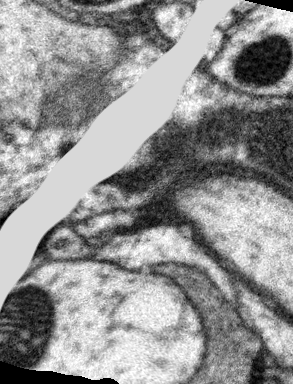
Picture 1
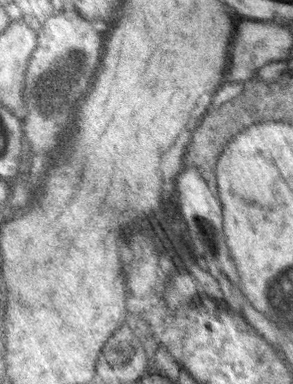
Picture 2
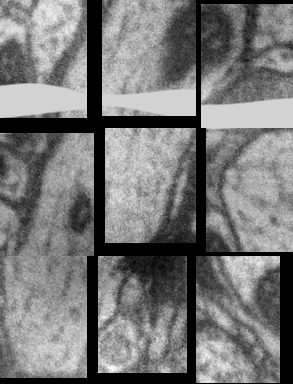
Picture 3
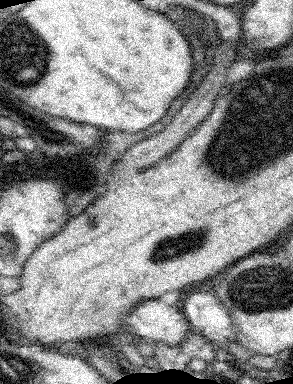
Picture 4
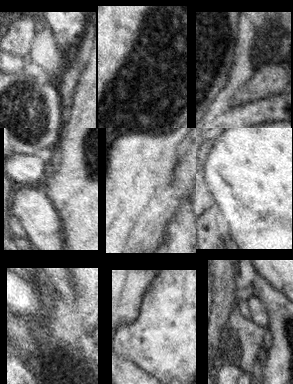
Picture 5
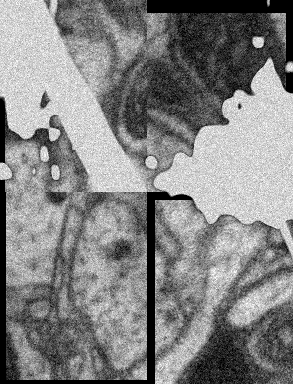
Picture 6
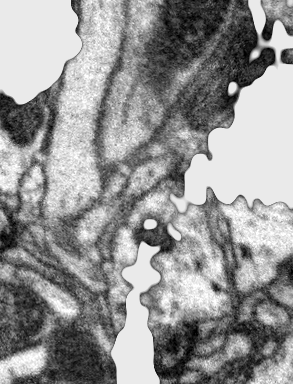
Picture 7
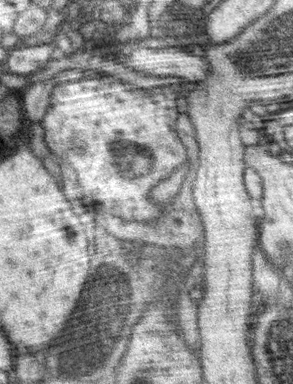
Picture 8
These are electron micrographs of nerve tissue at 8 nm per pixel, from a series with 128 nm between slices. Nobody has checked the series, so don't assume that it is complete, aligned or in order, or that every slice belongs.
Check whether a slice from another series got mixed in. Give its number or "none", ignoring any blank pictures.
none

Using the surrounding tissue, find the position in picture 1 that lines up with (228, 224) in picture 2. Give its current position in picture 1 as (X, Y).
(116, 273)

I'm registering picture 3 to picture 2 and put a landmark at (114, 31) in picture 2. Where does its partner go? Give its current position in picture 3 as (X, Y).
(120, 2)

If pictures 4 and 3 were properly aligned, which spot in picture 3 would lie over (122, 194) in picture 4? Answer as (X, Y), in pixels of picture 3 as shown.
(156, 216)

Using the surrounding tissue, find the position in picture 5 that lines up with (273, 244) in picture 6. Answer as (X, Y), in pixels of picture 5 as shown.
(22, 226)

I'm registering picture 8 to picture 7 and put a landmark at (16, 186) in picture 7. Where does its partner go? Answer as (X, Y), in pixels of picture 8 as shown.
(271, 175)

